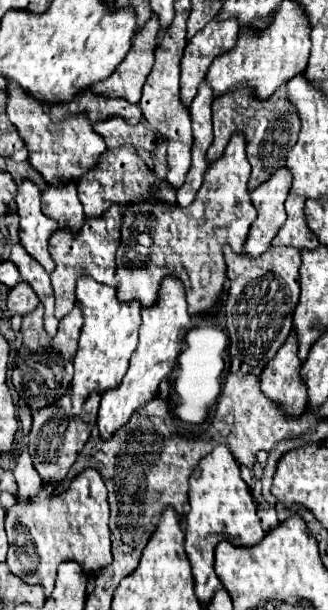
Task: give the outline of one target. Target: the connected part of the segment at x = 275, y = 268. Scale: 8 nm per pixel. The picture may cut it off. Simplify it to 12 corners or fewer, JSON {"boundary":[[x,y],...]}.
{"boundary":[[223,248],[229,360],[259,376],[293,328],[301,254]]}

